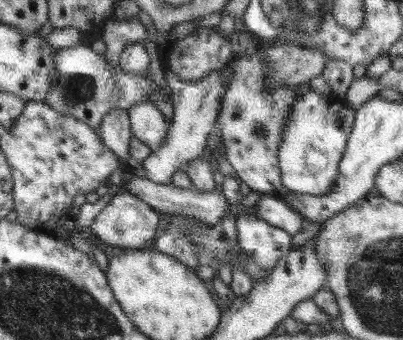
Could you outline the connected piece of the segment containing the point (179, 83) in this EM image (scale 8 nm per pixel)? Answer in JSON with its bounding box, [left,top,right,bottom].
[142,64,228,184]

